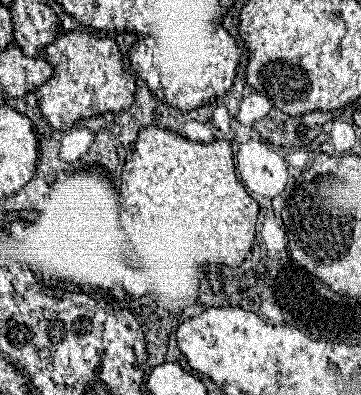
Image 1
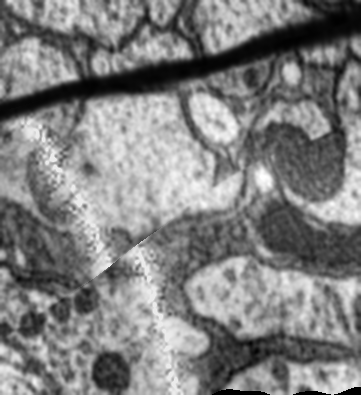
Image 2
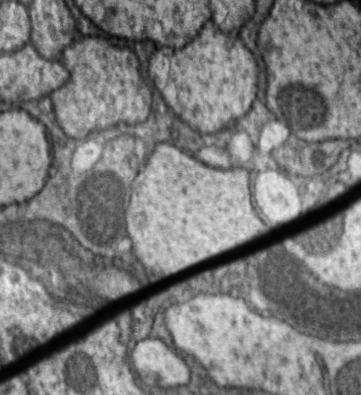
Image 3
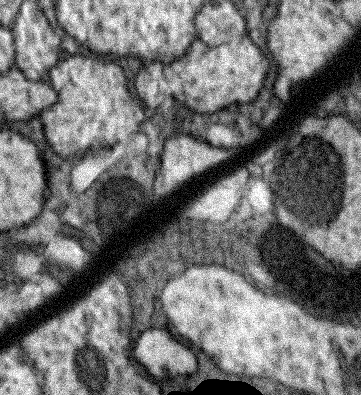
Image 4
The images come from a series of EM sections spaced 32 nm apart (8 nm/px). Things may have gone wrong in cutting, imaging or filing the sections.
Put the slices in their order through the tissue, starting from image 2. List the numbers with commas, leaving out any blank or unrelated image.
2, 3, 1, 4

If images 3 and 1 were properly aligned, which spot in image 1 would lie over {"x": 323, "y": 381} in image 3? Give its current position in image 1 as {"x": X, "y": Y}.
{"x": 337, "y": 385}

